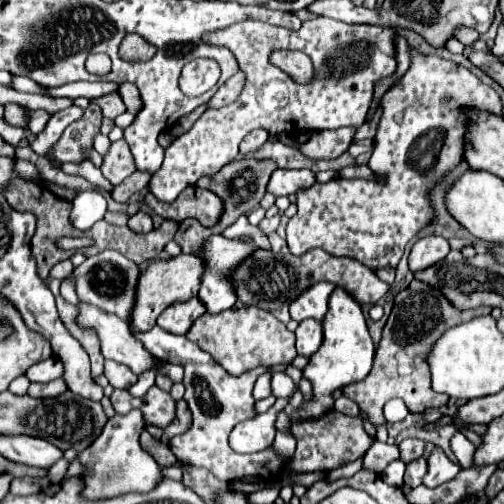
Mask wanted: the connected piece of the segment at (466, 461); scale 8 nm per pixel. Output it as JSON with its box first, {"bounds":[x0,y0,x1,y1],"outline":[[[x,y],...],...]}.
{"bounds":[451,433,475,469],"outline":[[[455,433],[451,439],[451,449],[457,457],[457,461],[461,463],[463,469],[473,465],[473,453],[475,453],[475,445],[463,435],[463,433]]]}

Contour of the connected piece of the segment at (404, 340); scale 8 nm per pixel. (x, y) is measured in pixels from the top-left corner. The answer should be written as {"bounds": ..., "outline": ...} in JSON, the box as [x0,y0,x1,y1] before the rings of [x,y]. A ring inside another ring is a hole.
{"bounds":[341,279,491,425],"outline":[[[413,279],[411,287],[399,291],[395,295],[395,305],[383,327],[383,337],[377,347],[375,363],[373,363],[369,377],[365,377],[365,381],[359,381],[359,383],[353,383],[353,385],[347,385],[345,389],[341,389],[343,395],[353,399],[371,417],[371,423],[375,423],[375,425],[379,425],[383,419],[383,415],[381,415],[383,405],[393,397],[403,399],[411,413],[423,413],[427,409],[433,409],[433,407],[437,409],[437,407],[445,405],[449,401],[449,397],[445,397],[441,393],[433,393],[433,389],[429,385],[431,375],[429,375],[429,365],[425,363],[427,351],[449,327],[461,325],[465,321],[471,321],[473,317],[481,317],[481,315],[489,315],[489,313],[491,313],[491,307],[477,307],[477,309],[461,311],[461,309],[453,307],[439,289],[433,289],[431,285],[425,285],[423,281]]]}

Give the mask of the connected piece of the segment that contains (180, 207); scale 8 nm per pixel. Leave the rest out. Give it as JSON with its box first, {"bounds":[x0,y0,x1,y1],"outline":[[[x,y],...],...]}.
{"bounds":[145,187,223,227],"outline":[[[187,187],[173,203],[157,201],[151,193],[147,193],[145,203],[163,219],[183,221],[193,217],[205,227],[215,225],[223,213],[223,199],[201,187]]]}

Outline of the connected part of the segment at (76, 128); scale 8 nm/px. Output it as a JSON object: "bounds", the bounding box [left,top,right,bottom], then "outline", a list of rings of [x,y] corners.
{"bounds":[53,104,102,163],"outline":[[[90,104],[85,109],[85,115],[81,117],[81,121],[75,121],[63,131],[61,141],[57,141],[57,145],[53,147],[53,157],[57,157],[57,161],[63,161],[63,163],[65,161],[81,163],[83,149],[93,145],[93,137],[95,133],[100,132],[102,118],[100,107]]]}

